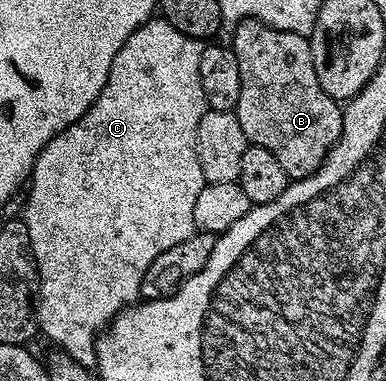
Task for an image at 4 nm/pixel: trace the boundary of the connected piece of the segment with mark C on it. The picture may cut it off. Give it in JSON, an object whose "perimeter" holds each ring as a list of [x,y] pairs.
{"perimeter":[[[153,16],[145,25],[138,27],[130,39],[126,39],[124,46],[114,55],[114,59],[108,65],[108,78],[106,87],[98,95],[98,99],[70,127],[66,127],[38,155],[38,159],[32,168],[30,184],[27,186],[28,198],[24,201],[24,213],[22,220],[30,229],[30,247],[34,251],[34,259],[40,276],[40,292],[38,294],[38,329],[41,334],[45,333],[53,341],[55,348],[70,355],[75,361],[84,363],[93,356],[97,334],[107,326],[108,322],[117,313],[127,309],[140,297],[140,284],[143,276],[150,268],[150,263],[157,259],[162,251],[185,242],[198,232],[194,223],[194,202],[205,185],[202,175],[202,163],[196,150],[196,132],[200,121],[208,112],[208,100],[204,98],[202,91],[202,79],[198,75],[198,63],[204,50],[205,42],[195,37],[182,35],[178,27],[174,27],[163,16]]]}

